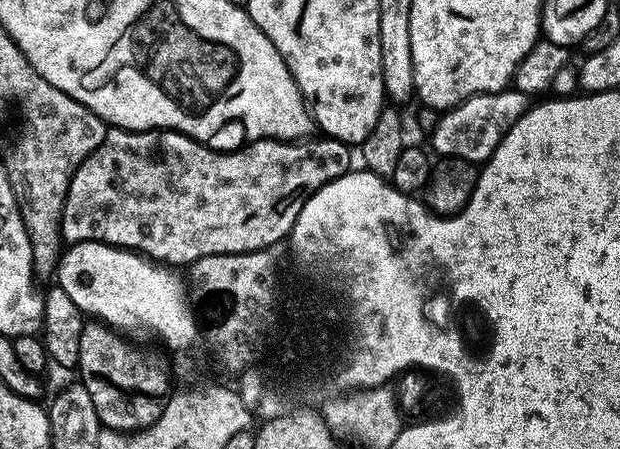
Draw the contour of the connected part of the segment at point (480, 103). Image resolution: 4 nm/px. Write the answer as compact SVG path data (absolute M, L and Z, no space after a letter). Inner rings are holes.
M508 87L501 93L478 93L440 116L436 129L429 135L430 148L435 148L443 159L459 158L472 163L487 161L509 127L513 127L513 123L517 123L517 119L521 119L528 108L528 94L520 93L514 87Z

